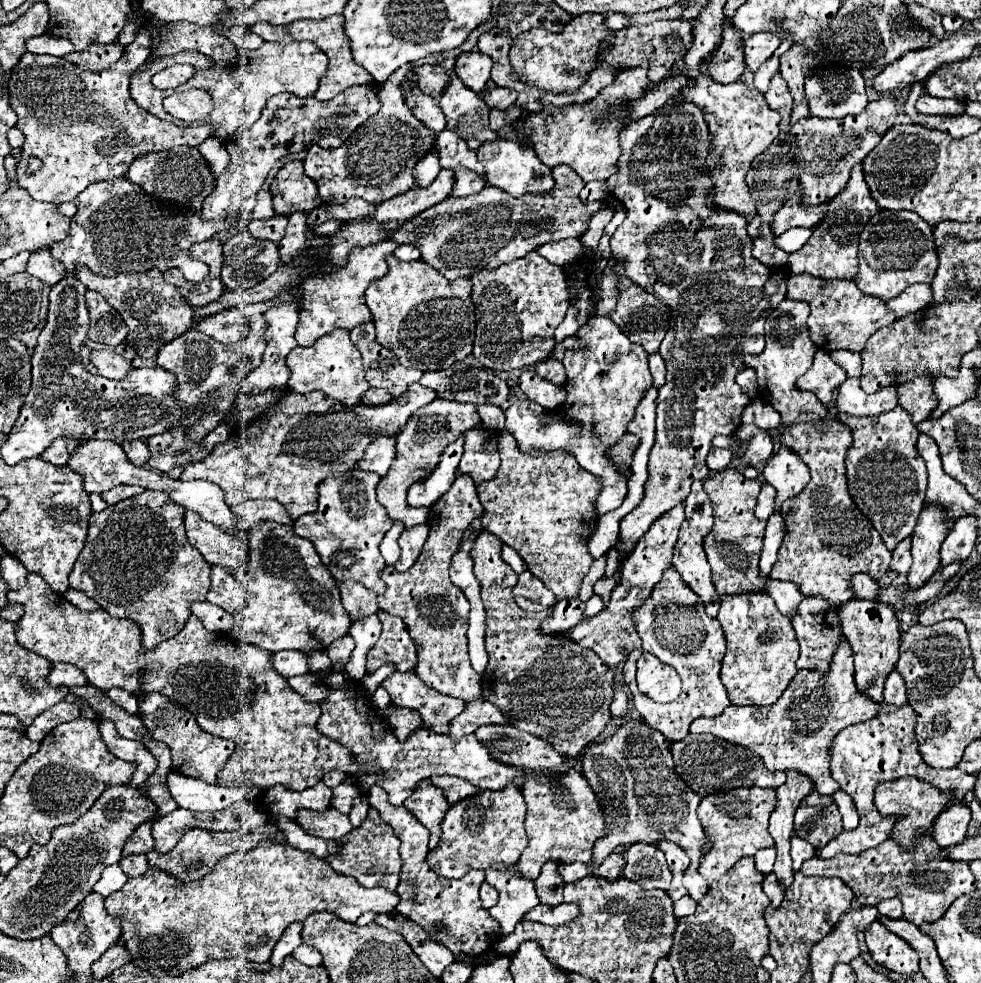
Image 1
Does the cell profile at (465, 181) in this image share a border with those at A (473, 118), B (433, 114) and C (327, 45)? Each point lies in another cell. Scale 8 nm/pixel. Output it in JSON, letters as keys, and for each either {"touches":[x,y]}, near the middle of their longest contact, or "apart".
{"A":"apart","B":"apart","C":"apart"}

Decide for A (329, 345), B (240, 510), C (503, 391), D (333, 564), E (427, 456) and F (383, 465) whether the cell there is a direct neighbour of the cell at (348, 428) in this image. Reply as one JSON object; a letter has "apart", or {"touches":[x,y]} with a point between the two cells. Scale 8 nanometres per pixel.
{"A":{"touches":[326,395]},"B":{"touches":[267,498]},"C":{"touches":[429,388]},"D":{"touches":[318,488]},"E":{"touches":[415,411]},"F":{"touches":[371,442]}}

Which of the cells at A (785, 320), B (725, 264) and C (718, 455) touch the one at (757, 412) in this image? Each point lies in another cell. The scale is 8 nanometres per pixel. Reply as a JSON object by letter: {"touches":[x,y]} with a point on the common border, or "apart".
{"A":{"touches":[774,409]},"B":{"touches":[742,410]},"C":"apart"}

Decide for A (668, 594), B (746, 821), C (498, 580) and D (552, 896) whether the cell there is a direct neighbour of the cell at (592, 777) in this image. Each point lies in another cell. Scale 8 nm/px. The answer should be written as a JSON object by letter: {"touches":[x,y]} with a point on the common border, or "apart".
{"A":{"touches":[655,728]},"B":{"touches":[707,842]},"C":{"touches":[586,747]},"D":{"touches":[560,874]}}

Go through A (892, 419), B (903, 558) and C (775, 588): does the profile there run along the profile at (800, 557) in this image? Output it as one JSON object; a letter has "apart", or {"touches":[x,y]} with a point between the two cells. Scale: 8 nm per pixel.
{"A":{"touches":[849,491]},"B":{"touches":[890,559]},"C":{"touches":[789,581]}}

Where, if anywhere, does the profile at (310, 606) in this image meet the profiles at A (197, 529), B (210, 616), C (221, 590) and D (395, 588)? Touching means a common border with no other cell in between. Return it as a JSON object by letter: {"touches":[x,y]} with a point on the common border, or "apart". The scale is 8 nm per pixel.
{"A":{"touches":[246,560]},"B":{"touches":[234,623]},"C":{"touches":[244,594]},"D":"apart"}

